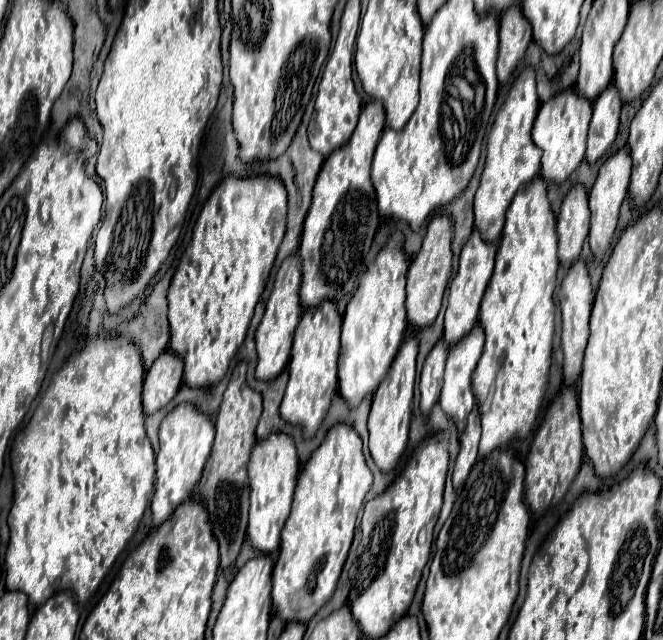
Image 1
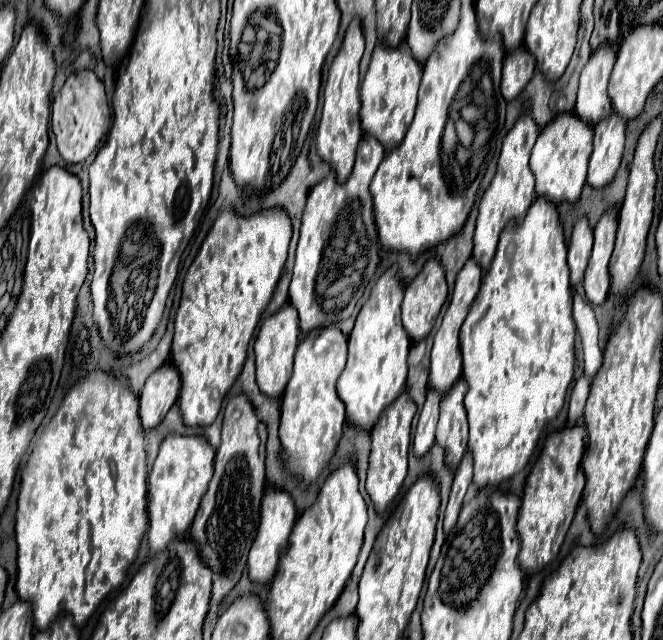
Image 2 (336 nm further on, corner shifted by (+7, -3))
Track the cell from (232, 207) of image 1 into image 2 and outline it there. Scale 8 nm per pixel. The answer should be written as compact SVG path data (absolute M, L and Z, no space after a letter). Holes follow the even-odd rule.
M224 209L214 221L208 237L204 239L184 279L182 301L176 313L176 323L174 323L176 333L172 343L172 361L182 377L178 407L186 425L206 427L218 417L222 399L226 397L228 389L234 385L236 377L244 367L248 343L254 335L254 329L264 309L270 303L270 297L284 269L290 237L292 237L292 225L284 209L268 209L250 217L240 217L232 209Z

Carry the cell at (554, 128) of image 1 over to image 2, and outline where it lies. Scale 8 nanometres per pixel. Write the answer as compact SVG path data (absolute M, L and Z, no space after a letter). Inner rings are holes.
M576 113L558 115L552 123L548 123L532 149L530 167L536 175L536 195L544 197L550 203L574 203L580 199L582 187L586 183L588 159L592 153L592 125L582 121Z

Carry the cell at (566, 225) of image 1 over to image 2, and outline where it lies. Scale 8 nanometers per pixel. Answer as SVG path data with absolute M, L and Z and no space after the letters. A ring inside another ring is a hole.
M582 217L574 225L572 239L568 243L568 265L570 265L572 287L584 279L584 271L586 271L586 265L592 253L592 243L594 243L592 227L588 225L588 219Z

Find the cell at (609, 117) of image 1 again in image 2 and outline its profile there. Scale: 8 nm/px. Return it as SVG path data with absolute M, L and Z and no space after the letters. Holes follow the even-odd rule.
M612 113L594 125L594 151L588 167L588 183L596 189L606 187L622 161L626 119Z

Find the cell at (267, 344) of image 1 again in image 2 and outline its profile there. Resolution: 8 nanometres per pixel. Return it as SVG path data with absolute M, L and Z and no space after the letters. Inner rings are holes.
M286 303L278 313L274 313L272 317L264 319L258 339L254 343L254 351L256 351L256 381L258 387L264 395L278 399L284 389L286 383L292 375L292 365L294 365L294 351L298 347L300 341L300 327L298 327L298 313L296 309Z

